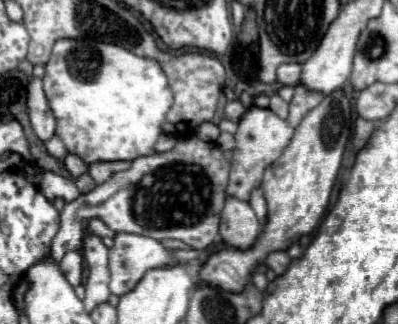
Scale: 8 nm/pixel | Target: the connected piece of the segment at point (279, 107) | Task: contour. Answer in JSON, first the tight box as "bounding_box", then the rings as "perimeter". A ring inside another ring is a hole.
{"bounding_box":[270,94,288,118],"perimeter":[[[278,94],[270,96],[270,110],[280,118],[288,118],[288,104]]]}

